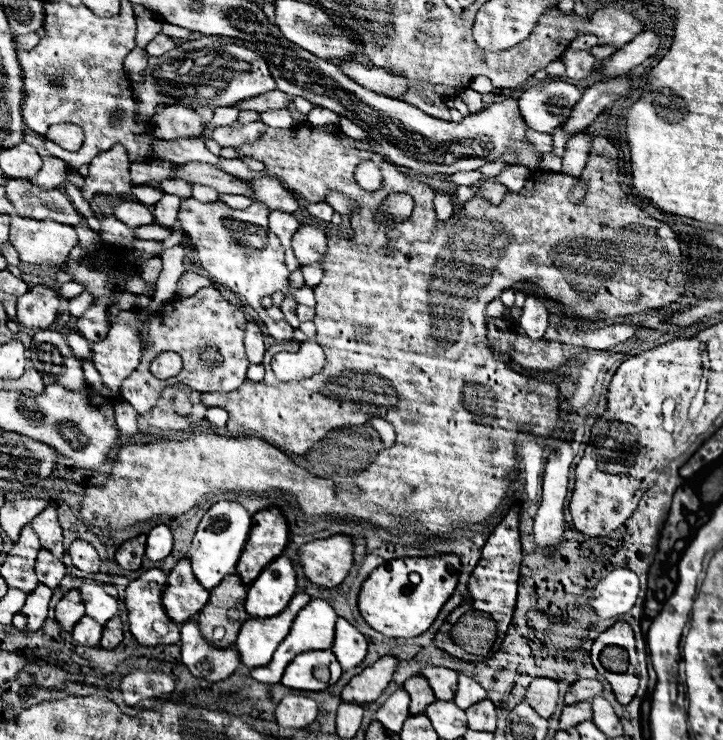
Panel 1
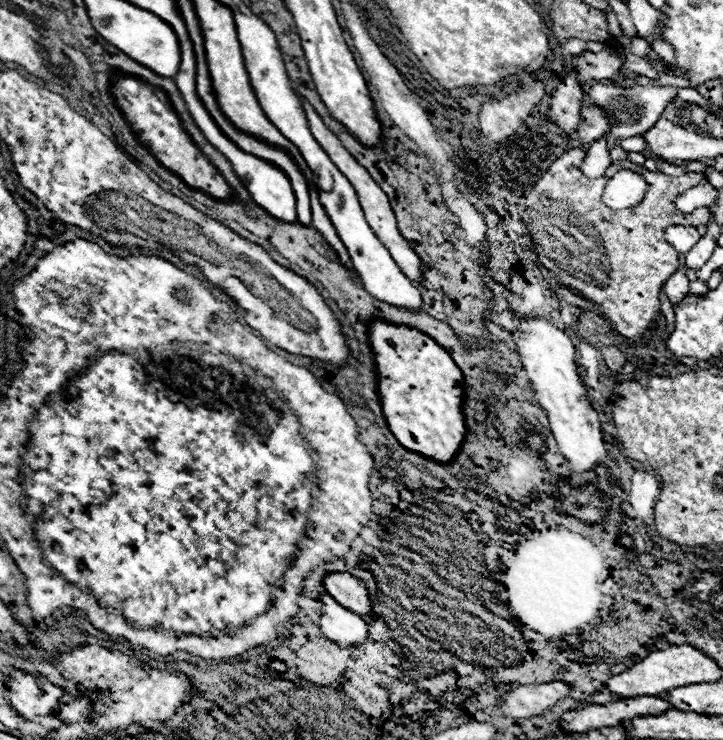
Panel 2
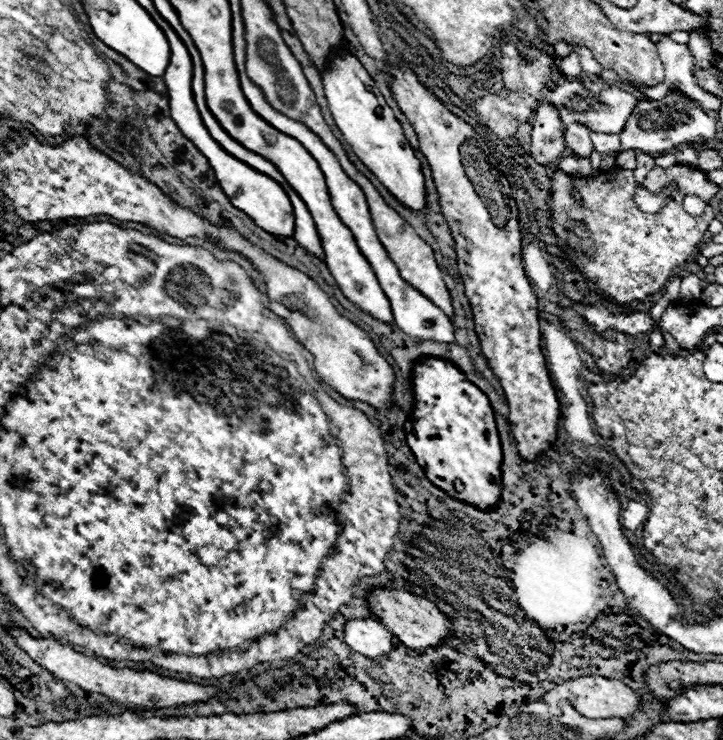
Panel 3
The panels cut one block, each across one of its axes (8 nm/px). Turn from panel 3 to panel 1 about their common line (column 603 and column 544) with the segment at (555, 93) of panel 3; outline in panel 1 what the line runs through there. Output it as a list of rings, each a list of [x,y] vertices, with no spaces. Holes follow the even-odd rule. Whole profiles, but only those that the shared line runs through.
[[[550,80],[528,88],[518,98],[518,106],[528,128],[550,134],[554,128],[566,122],[580,96],[582,92],[574,84]]]

